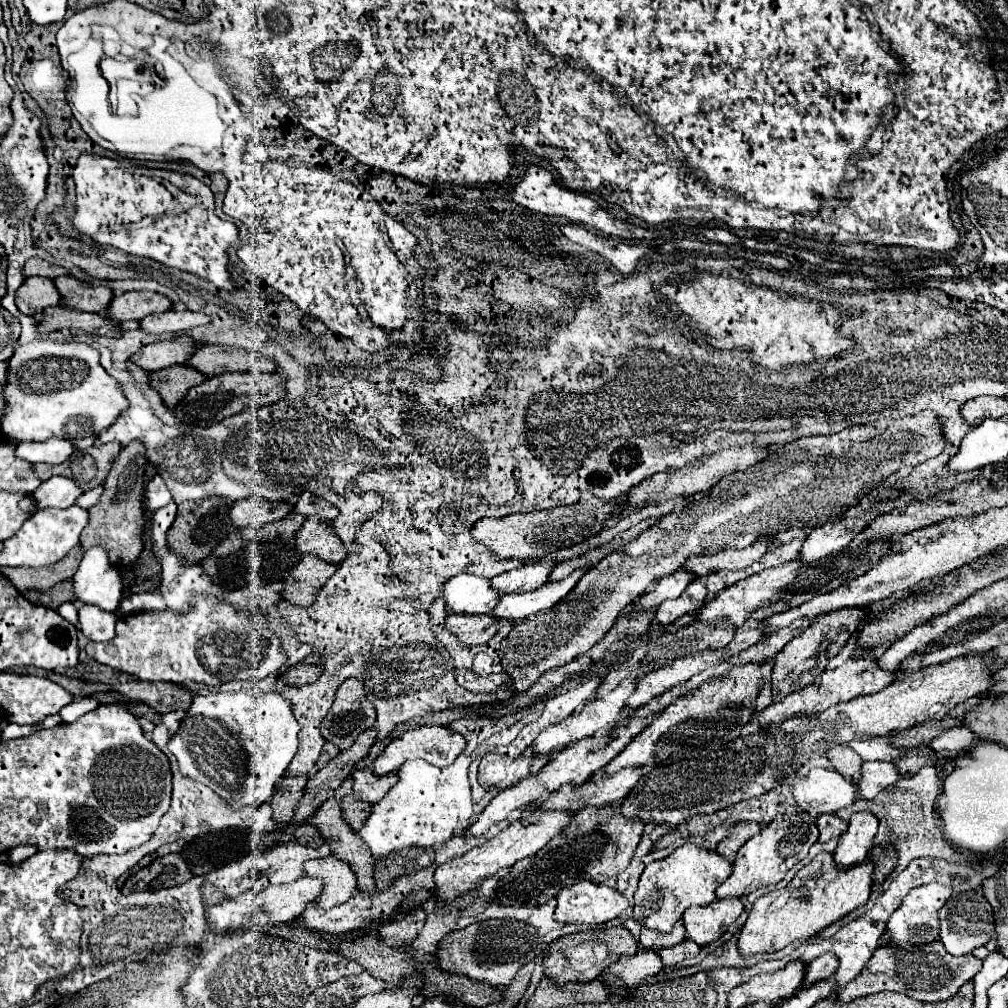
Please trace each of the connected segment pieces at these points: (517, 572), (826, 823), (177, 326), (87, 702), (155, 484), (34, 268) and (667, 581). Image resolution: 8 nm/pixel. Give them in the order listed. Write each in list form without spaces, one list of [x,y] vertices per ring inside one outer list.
[[[538,561],[532,565],[522,565],[512,571],[506,571],[492,579],[492,587],[502,593],[524,593],[544,585],[554,569],[556,561]]]
[[[830,813],[830,815],[820,815],[816,821],[818,829],[820,829],[820,843],[832,839],[832,837],[840,837],[844,833],[844,829],[848,827],[846,821],[842,821],[838,815]]]
[[[170,309],[166,313],[152,313],[146,319],[142,319],[142,329],[148,333],[178,333],[178,331],[188,331],[198,325],[208,325],[210,317],[204,313],[194,313],[194,311],[176,311]]]
[[[78,697],[78,699],[74,699],[70,705],[66,705],[66,707],[60,711],[62,721],[64,721],[64,723],[72,723],[72,721],[80,719],[82,715],[94,711],[98,705],[100,705],[100,701],[94,699],[94,697]]]
[[[156,475],[146,485],[146,507],[150,511],[156,511],[156,509],[168,505],[170,503],[170,497],[172,497],[172,493],[170,493],[170,489],[166,487],[166,483],[164,483],[164,479],[160,475]]]
[[[34,257],[34,259],[28,259],[26,265],[23,267],[23,275],[26,277],[32,277],[32,275],[40,275],[40,277],[47,277],[48,279],[56,279],[60,275],[66,275],[68,269],[64,267],[58,267],[58,265],[52,265],[40,257]]]
[[[676,571],[668,577],[662,577],[662,581],[658,581],[656,585],[652,585],[652,589],[638,599],[636,605],[632,605],[634,611],[644,611],[648,607],[658,607],[662,601],[666,599],[674,599],[680,597],[680,593],[688,587],[688,583],[692,583],[696,577],[688,571]]]

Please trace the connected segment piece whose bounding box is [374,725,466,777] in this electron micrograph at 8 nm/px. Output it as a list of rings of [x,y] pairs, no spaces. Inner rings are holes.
[[[426,725],[426,727],[418,727],[418,729],[410,729],[406,731],[402,737],[394,739],[382,755],[376,757],[374,761],[374,773],[376,777],[382,777],[382,775],[388,775],[392,771],[398,771],[400,765],[404,765],[404,761],[410,761],[410,759],[424,759],[436,767],[448,767],[456,761],[456,757],[464,751],[466,743],[464,743],[464,737],[460,737],[460,733],[448,729],[448,727],[440,727],[440,725]]]

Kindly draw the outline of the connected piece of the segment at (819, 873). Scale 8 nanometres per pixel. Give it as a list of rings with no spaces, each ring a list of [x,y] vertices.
[[[818,853],[806,867],[802,867],[794,879],[778,891],[770,891],[756,899],[748,921],[738,937],[738,949],[742,955],[772,953],[786,947],[792,941],[808,939],[818,931],[826,929],[834,921],[852,913],[854,909],[866,905],[872,889],[874,861],[866,859],[850,869],[838,869],[830,853]]]

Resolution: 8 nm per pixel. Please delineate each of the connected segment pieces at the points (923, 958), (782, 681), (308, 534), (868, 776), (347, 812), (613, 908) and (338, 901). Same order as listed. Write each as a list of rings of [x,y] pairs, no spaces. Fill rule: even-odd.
[[[940,939],[928,943],[928,945],[892,945],[886,943],[886,947],[878,947],[876,953],[870,957],[868,965],[844,987],[836,993],[838,1003],[850,1003],[858,997],[866,997],[880,991],[896,991],[904,993],[916,1001],[924,1003],[936,1003],[946,1001],[956,991],[970,981],[982,967],[982,961],[974,955],[960,955],[954,957],[946,953]]]
[[[840,609],[828,615],[820,615],[816,623],[812,623],[802,635],[794,637],[776,657],[774,657],[774,669],[772,669],[772,701],[780,701],[786,695],[804,689],[810,685],[824,669],[830,657],[838,655],[840,649],[848,643],[850,635],[860,623],[860,617],[864,611],[860,609]]]
[[[320,515],[306,519],[302,529],[296,533],[296,545],[302,553],[314,553],[330,563],[344,561],[346,557],[346,547],[342,545],[340,537],[332,529],[332,525],[320,519]]]
[[[868,761],[862,763],[862,777],[858,781],[858,793],[862,799],[874,799],[884,787],[894,785],[898,771],[894,763],[886,761]]]
[[[346,795],[342,799],[342,817],[352,829],[358,831],[358,827],[364,823],[364,817],[368,817],[368,813],[372,813],[372,805],[362,803],[352,795]]]
[[[578,881],[556,895],[556,911],[554,921],[558,923],[606,923],[628,907],[628,899],[618,893],[616,889],[592,883],[592,881]]]
[[[334,855],[308,861],[306,873],[310,877],[318,877],[324,881],[324,893],[316,901],[316,905],[320,905],[324,909],[342,905],[358,891],[356,873],[352,871],[352,867]]]

